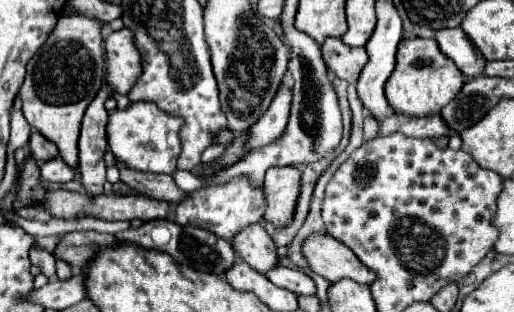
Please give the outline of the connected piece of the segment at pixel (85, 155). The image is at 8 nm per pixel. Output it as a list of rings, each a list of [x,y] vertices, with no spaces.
[[[104,85],[96,99],[88,105],[84,119],[82,119],[82,131],[80,131],[80,175],[82,183],[86,187],[88,195],[100,195],[104,191],[106,183],[106,165],[104,165],[104,153],[106,153],[106,115],[104,101],[110,97],[110,87]]]

